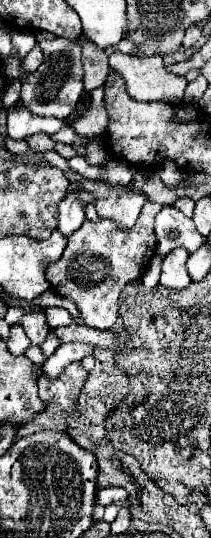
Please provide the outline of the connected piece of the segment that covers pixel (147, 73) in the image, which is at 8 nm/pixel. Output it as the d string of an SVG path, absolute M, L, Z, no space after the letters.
M113 52L109 56L109 64L113 70L121 72L127 84L127 92L135 100L159 100L169 104L179 104L183 100L187 80L183 76L167 72L161 54L125 56L121 52Z

